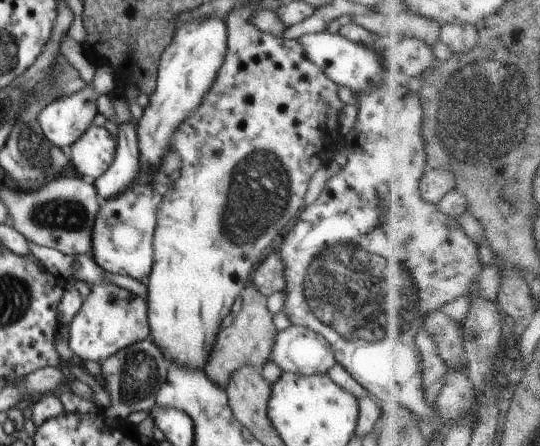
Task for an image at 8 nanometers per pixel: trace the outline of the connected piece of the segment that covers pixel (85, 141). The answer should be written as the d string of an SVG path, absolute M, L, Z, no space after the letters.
M91 125L67 154L79 175L97 180L111 166L117 145L106 127Z

